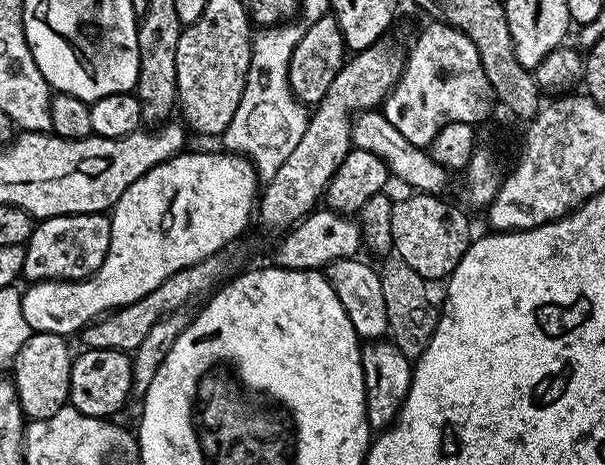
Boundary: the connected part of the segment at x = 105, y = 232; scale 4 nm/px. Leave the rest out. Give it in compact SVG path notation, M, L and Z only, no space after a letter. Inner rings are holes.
M67 214L37 221L30 240L24 246L25 283L78 282L102 268L106 252L110 248L112 220L103 214Z

